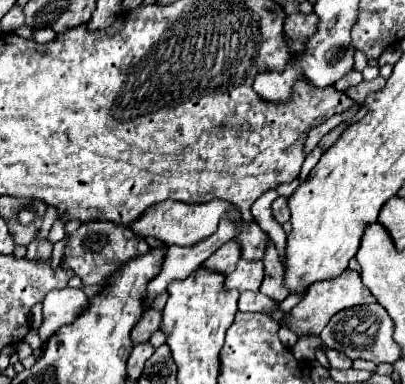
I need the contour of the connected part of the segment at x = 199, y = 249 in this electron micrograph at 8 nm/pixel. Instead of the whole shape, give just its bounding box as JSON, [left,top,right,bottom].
[142,218,236,308]

